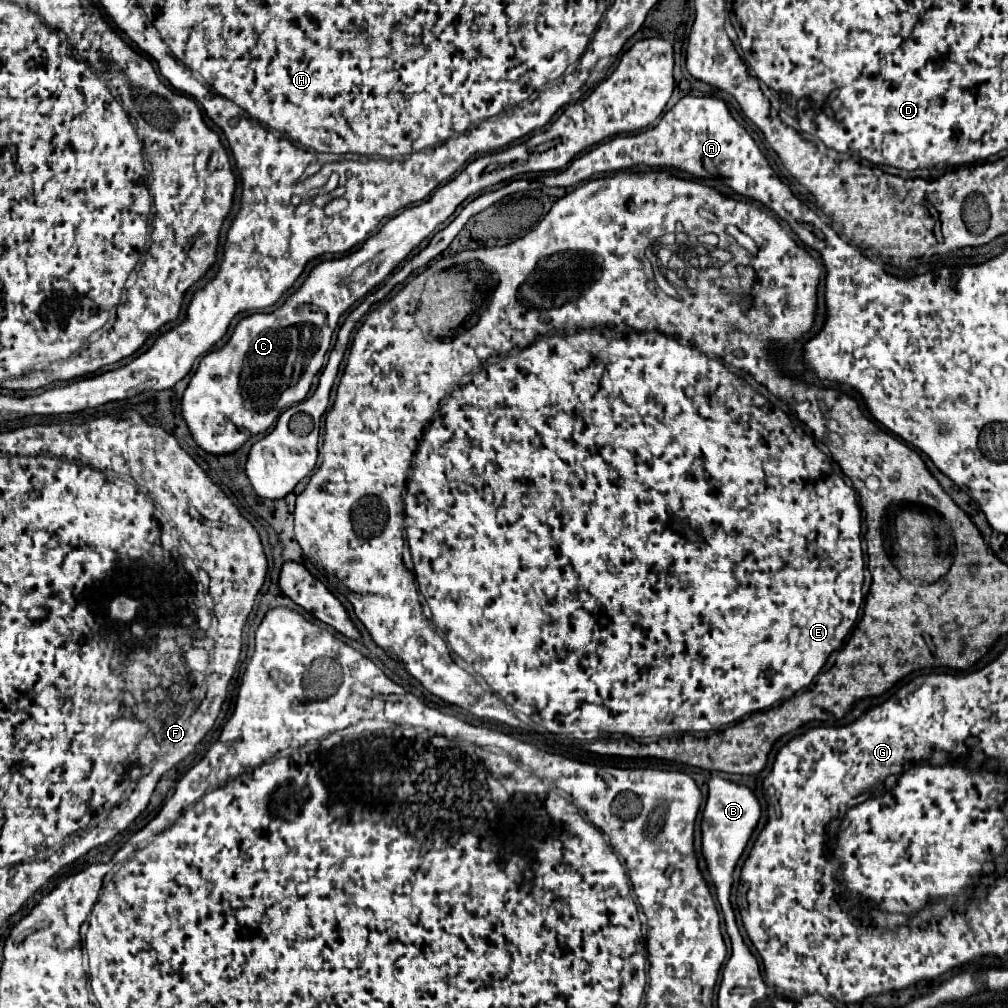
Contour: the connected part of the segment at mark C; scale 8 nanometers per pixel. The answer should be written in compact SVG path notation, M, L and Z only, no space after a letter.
M643 38L635 42L621 56L617 70L603 80L589 98L567 106L563 114L545 130L531 134L521 144L475 158L459 176L437 188L429 200L409 206L387 220L383 228L369 236L359 250L341 258L319 262L309 272L301 288L297 288L281 308L245 316L235 326L225 346L203 356L183 394L183 418L197 446L211 454L235 452L253 434L271 428L285 408L301 402L307 396L315 374L323 366L325 352L331 346L331 336L339 326L339 318L355 302L377 288L471 194L503 180L511 180L519 174L561 170L579 152L603 142L609 136L649 128L661 116L673 94L673 66L675 50L669 40Z

